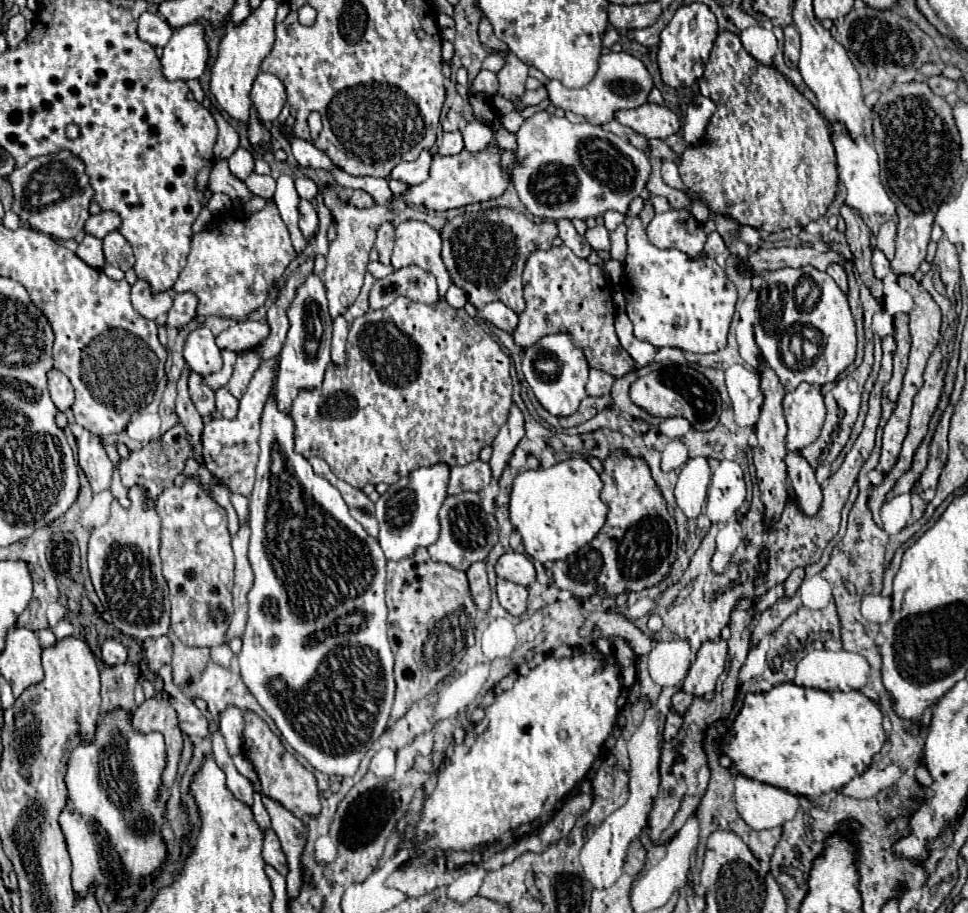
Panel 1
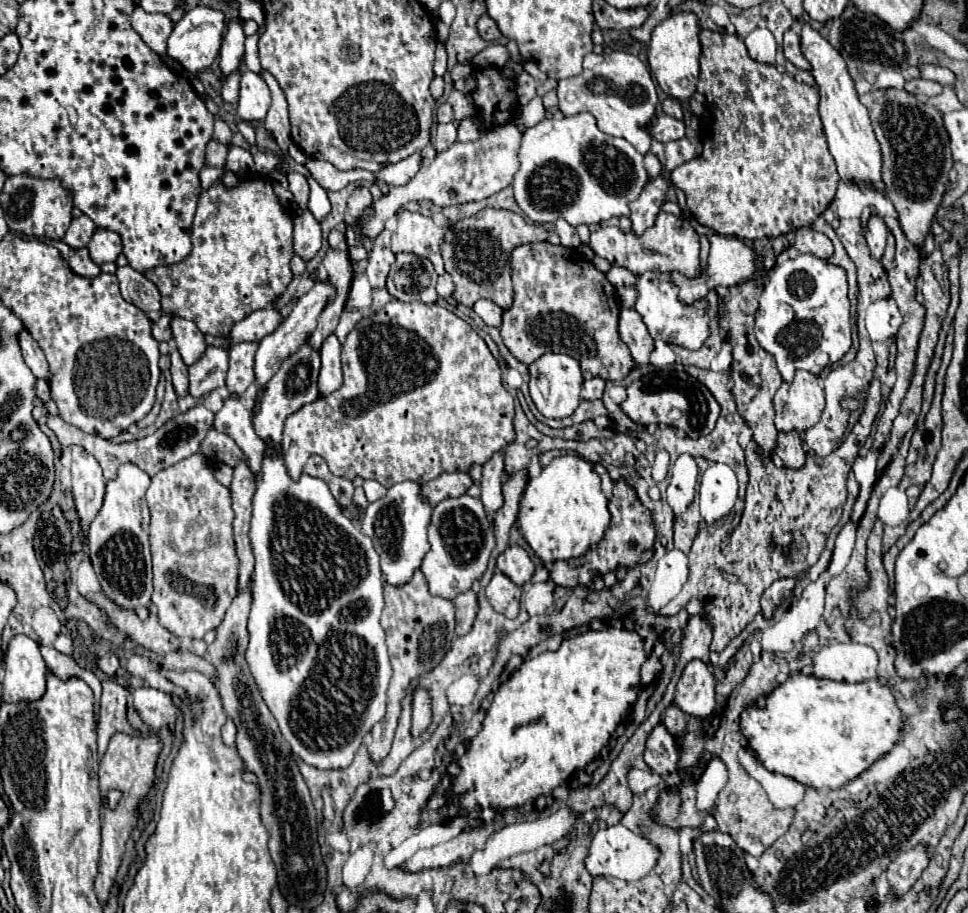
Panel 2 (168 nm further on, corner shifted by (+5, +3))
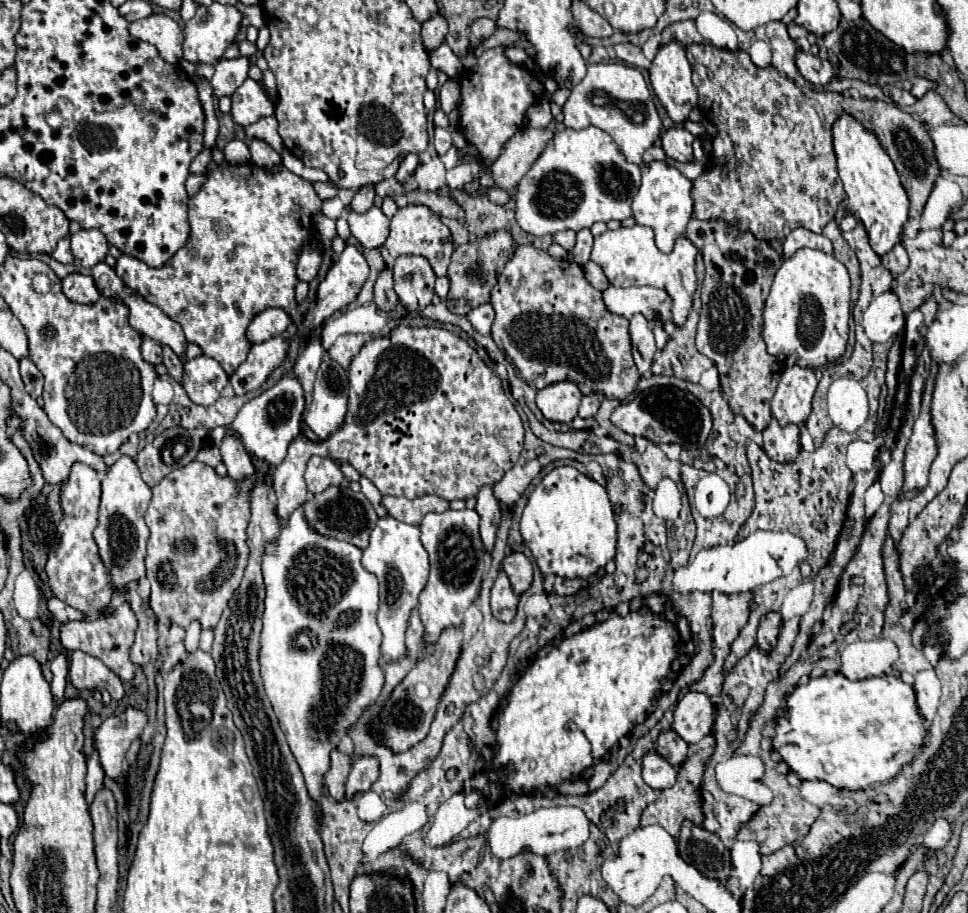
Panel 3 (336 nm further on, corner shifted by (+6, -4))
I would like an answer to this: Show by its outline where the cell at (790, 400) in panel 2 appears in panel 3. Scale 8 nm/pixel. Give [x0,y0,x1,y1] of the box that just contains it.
[772,365,818,425]

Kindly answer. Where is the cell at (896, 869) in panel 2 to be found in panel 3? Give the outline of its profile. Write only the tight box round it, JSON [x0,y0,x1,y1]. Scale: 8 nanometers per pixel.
[924,817,952,851]

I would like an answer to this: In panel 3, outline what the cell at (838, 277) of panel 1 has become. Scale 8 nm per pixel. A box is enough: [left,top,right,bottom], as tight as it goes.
[782,229,832,257]

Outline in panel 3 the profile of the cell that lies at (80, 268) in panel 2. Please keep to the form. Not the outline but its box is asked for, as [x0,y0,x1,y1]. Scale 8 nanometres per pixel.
[62,273,100,305]

